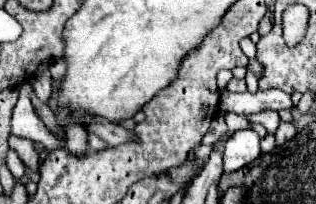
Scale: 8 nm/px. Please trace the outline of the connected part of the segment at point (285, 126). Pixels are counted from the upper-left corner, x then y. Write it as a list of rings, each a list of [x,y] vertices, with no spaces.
[[[281,122],[281,126],[279,126],[279,128],[277,128],[277,132],[275,132],[275,140],[277,140],[277,146],[283,146],[283,142],[291,140],[295,134],[297,134],[297,128],[295,128],[295,124],[289,124],[289,122]]]

